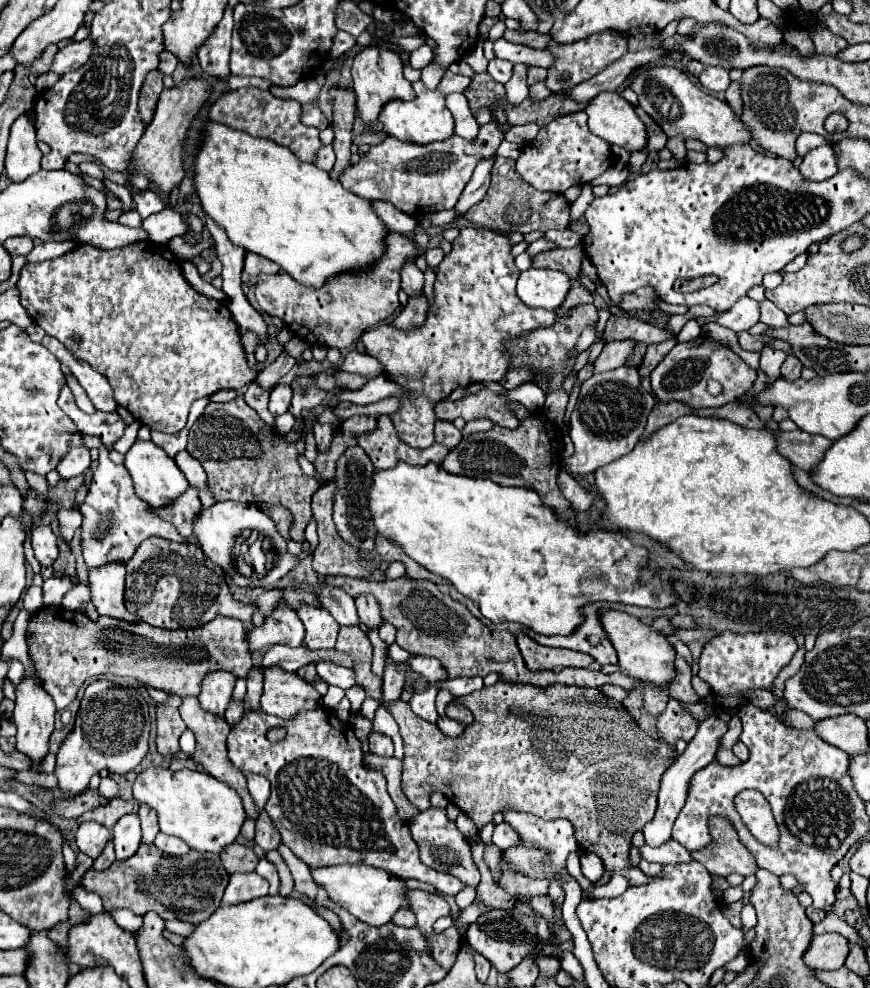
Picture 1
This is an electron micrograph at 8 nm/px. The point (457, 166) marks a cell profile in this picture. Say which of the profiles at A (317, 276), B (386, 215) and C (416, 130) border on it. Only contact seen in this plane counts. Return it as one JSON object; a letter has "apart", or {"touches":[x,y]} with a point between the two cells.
{"A":{"touches":[352,192]},"B":{"touches":[395,207]},"C":{"touches":[419,143]}}

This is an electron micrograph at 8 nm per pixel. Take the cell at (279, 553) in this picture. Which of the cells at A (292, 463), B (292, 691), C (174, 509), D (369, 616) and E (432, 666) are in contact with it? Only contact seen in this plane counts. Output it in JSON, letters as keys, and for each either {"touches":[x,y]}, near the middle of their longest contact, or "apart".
{"A":{"touches":[238,501]},"B":"apart","C":{"touches":[191,523]},"D":"apart","E":"apart"}

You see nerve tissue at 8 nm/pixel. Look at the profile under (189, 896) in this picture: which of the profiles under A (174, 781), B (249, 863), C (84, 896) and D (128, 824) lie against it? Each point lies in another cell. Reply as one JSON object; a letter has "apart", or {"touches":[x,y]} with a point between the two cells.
{"A":{"touches":[204,851]},"B":{"touches":[223,865]},"C":{"touches":[96,893]},"D":{"touches":[131,855]}}

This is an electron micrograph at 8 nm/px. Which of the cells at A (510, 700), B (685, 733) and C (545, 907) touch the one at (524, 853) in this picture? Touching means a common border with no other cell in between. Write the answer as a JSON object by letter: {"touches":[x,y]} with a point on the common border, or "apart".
{"A":{"touches":[548,819]},"B":"apart","C":{"touches":[552,905]}}

